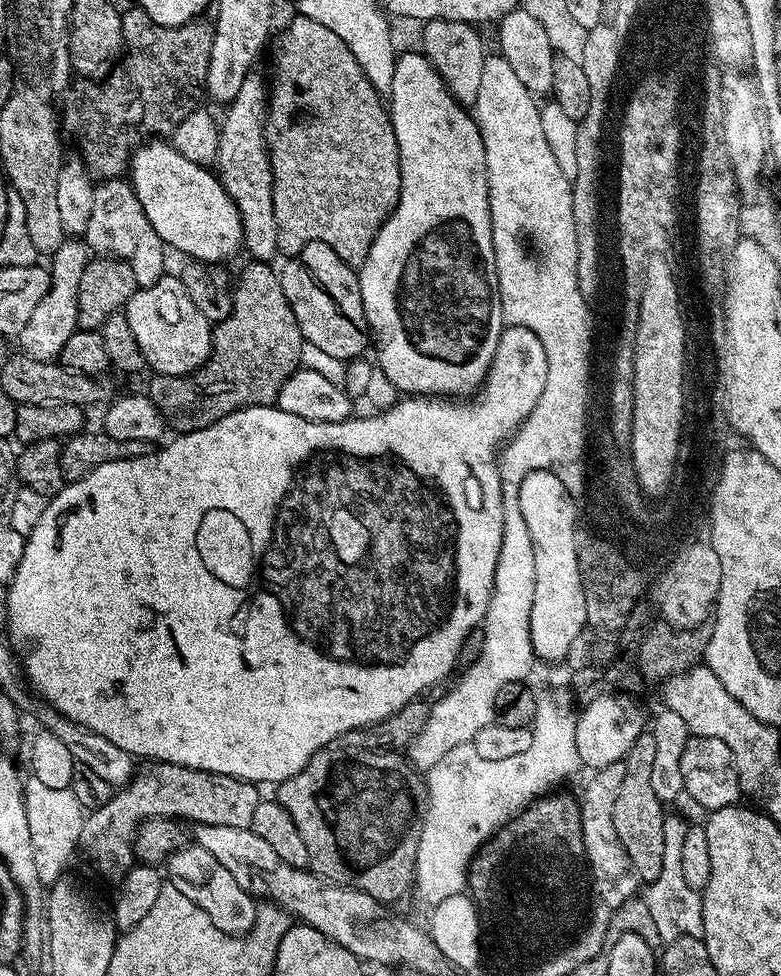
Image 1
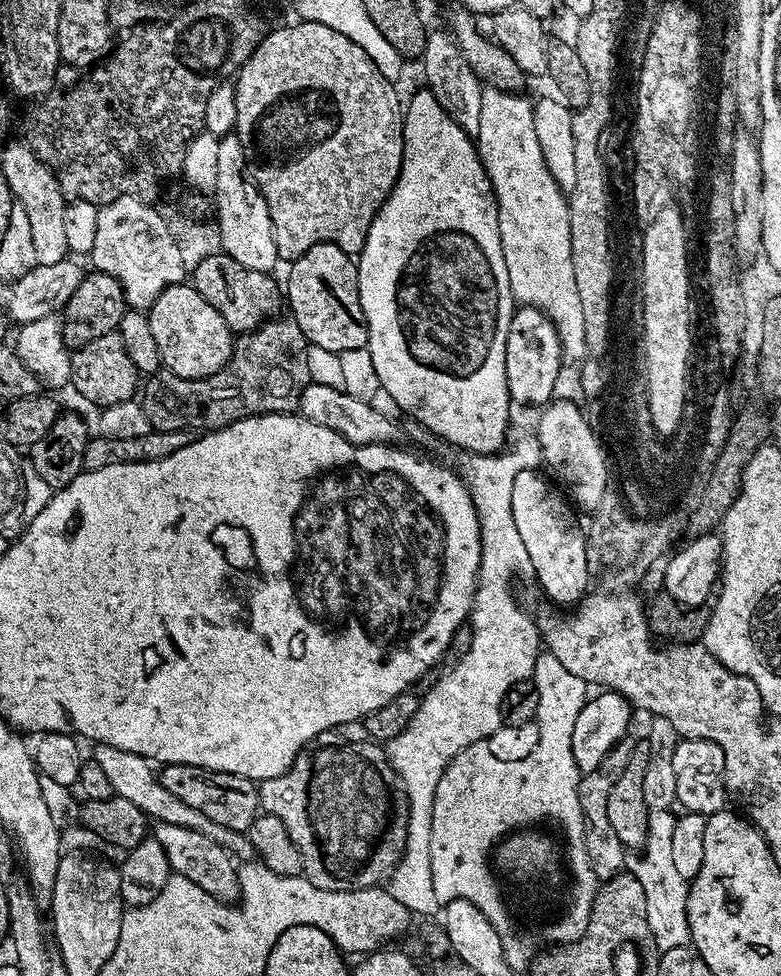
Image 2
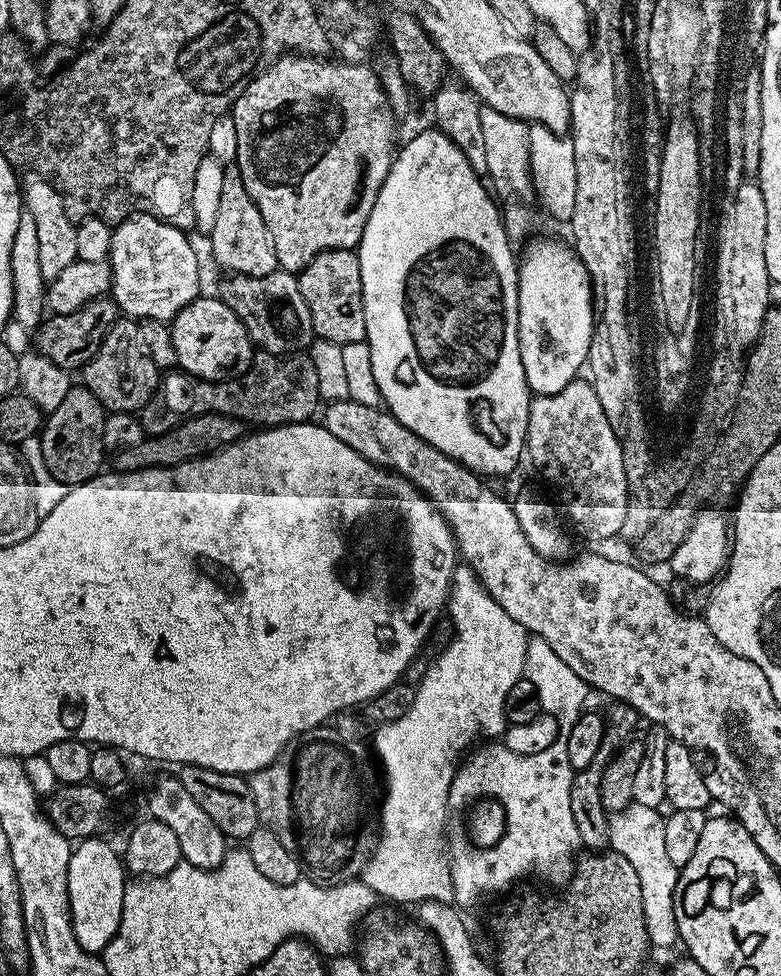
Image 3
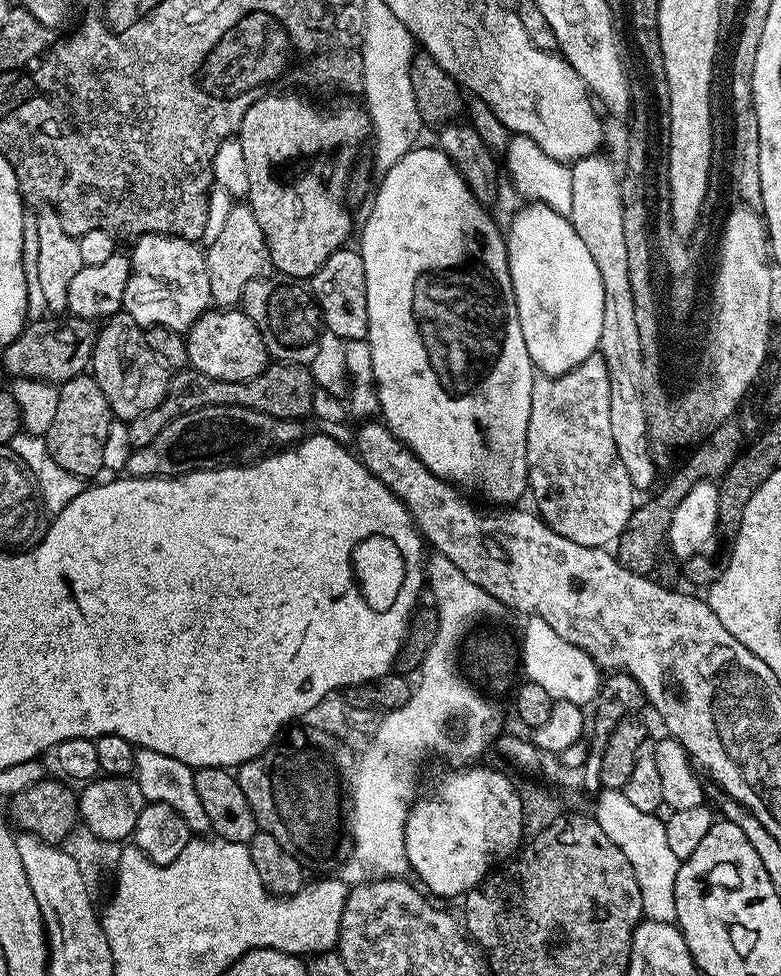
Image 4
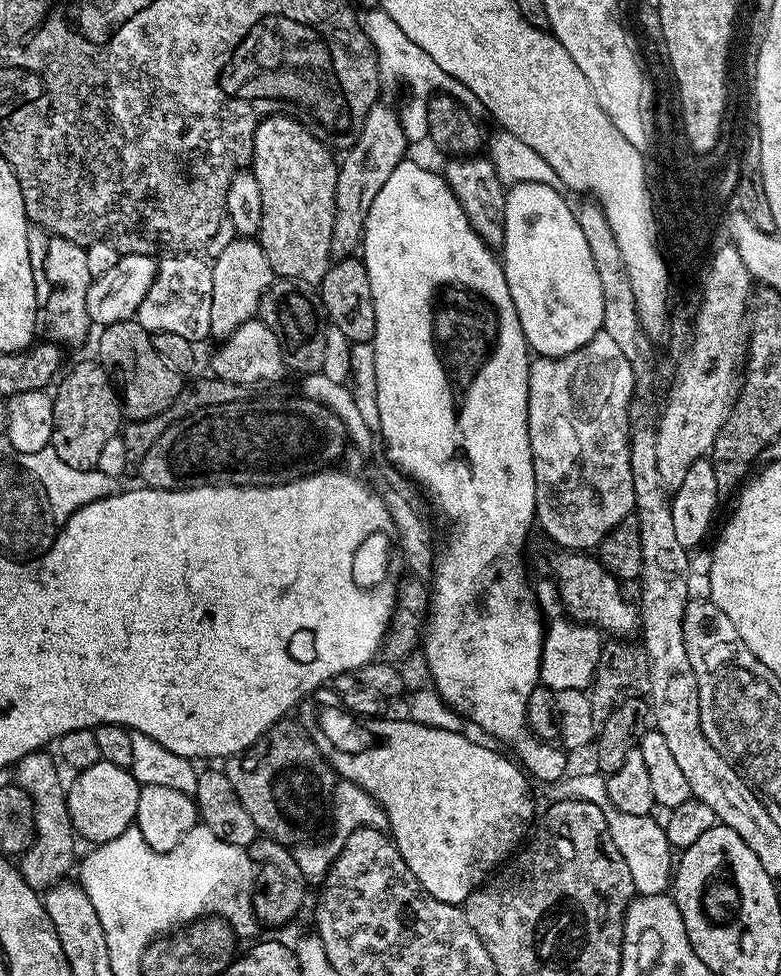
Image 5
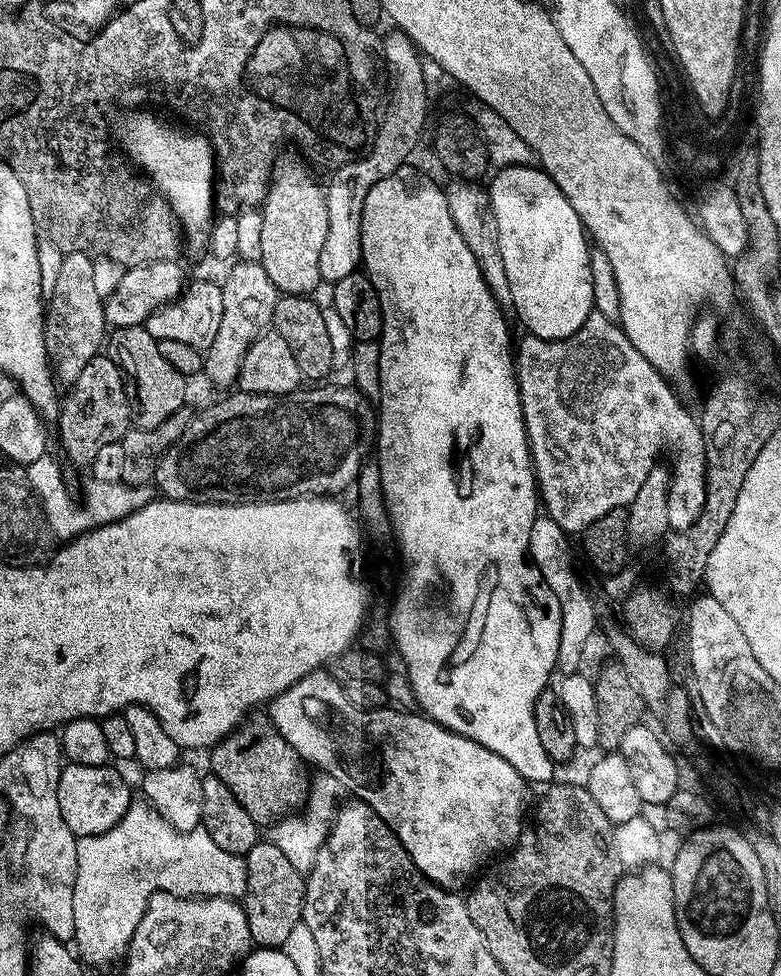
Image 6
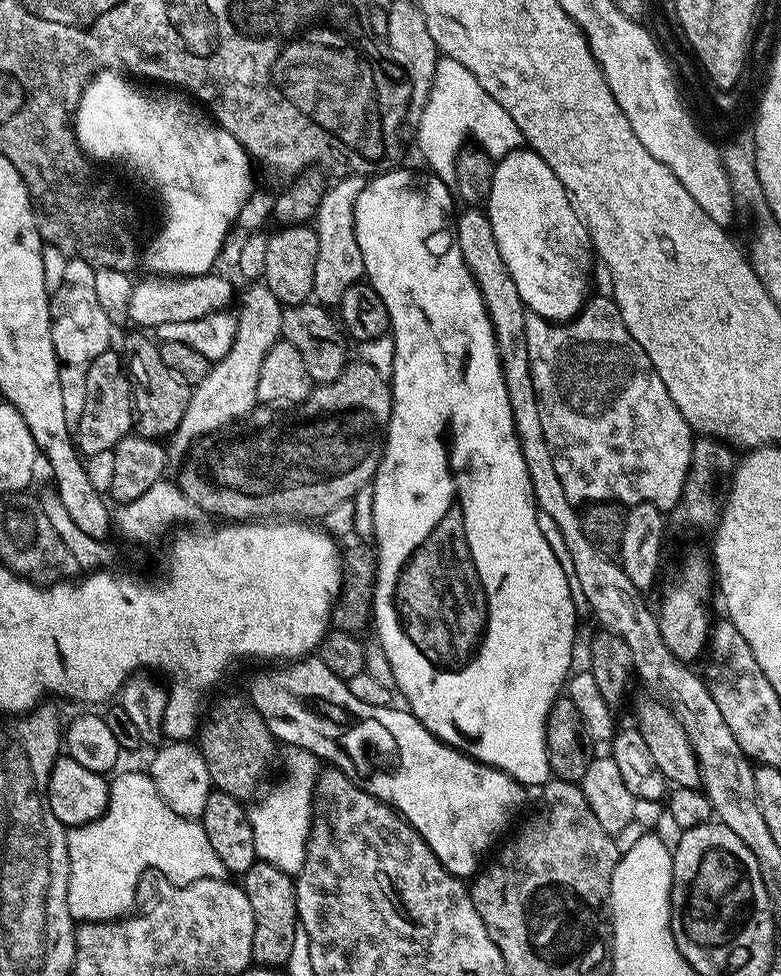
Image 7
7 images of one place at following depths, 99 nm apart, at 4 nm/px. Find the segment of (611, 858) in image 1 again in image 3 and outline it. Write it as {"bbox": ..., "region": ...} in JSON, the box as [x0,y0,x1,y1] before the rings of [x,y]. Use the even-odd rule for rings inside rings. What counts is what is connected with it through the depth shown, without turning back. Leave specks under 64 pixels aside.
{"bbox":[570,702,642,850],"region":[[[619,702],[609,703],[608,712],[603,713],[604,733],[602,742],[598,745],[598,754],[594,754],[594,762],[590,766],[579,769],[572,777],[570,786],[570,811],[574,814],[574,823],[578,825],[581,845],[588,850],[604,850],[609,847],[608,842],[608,818],[609,813],[602,806],[602,774],[606,766],[613,760],[624,747],[633,739],[636,727],[642,724],[642,717],[634,706]]]}

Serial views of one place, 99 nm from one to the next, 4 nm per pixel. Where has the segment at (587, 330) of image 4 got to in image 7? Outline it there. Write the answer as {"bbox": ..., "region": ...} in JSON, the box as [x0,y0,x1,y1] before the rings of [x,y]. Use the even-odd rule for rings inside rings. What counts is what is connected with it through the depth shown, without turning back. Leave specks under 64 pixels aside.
{"bbox":[486,146,594,322],"region":[[[527,146],[515,148],[510,154],[499,157],[486,211],[490,226],[494,226],[494,238],[498,241],[502,262],[506,262],[510,278],[514,278],[514,286],[518,286],[525,309],[531,315],[553,322],[575,320],[590,296],[587,276],[592,272],[594,249],[588,239],[588,228],[580,219],[572,197],[562,182],[558,182],[554,170],[550,170],[544,159]]]}

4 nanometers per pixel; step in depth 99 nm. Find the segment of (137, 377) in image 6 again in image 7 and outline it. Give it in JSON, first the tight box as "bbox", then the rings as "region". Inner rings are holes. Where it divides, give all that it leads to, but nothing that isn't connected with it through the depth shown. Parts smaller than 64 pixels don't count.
{"bbox":[122,330,192,441],"region":[[[140,330],[132,331],[136,332],[125,338],[122,352],[126,357],[126,371],[132,382],[134,428],[139,435],[163,441],[171,437],[182,422],[182,414],[186,414],[186,406],[192,397],[192,388],[185,380],[178,378],[174,370],[168,369],[166,362],[162,362],[160,344],[151,335]]]}

